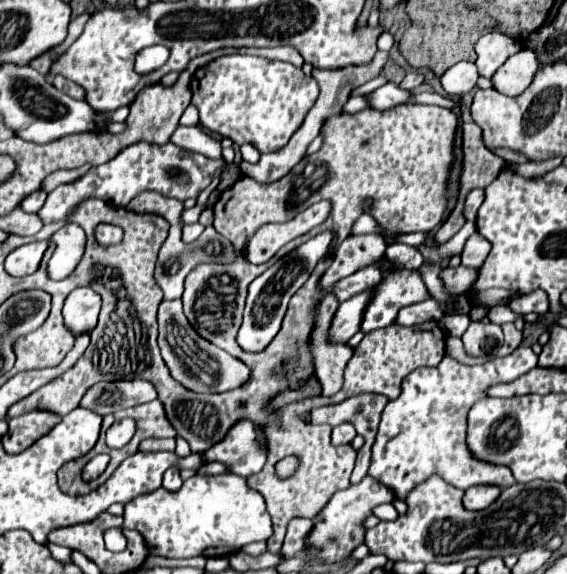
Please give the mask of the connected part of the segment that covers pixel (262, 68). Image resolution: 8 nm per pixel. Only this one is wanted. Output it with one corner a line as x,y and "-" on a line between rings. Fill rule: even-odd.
232,54
222,56
206,66
198,68
190,82
192,90
192,106
200,112
200,124
212,132
218,132
220,136
226,136
234,140
236,144
252,142
260,152
274,152
282,148
290,140
290,136
300,128
306,112
312,108
312,104
318,98
318,84
314,78
308,78
300,68
294,68
288,62
276,62
266,60
260,56
244,56
244,54

